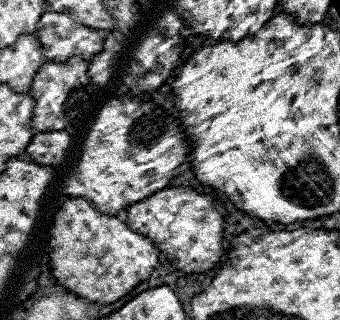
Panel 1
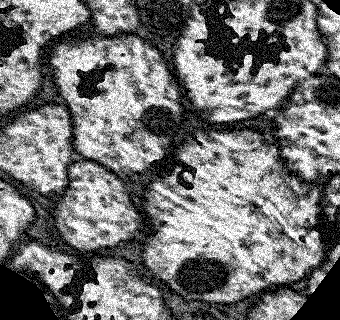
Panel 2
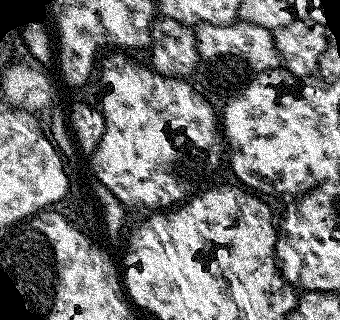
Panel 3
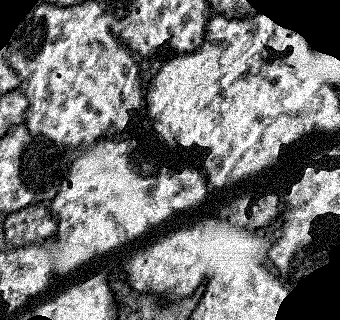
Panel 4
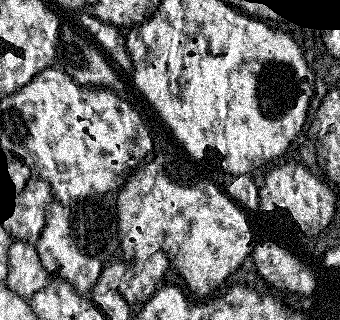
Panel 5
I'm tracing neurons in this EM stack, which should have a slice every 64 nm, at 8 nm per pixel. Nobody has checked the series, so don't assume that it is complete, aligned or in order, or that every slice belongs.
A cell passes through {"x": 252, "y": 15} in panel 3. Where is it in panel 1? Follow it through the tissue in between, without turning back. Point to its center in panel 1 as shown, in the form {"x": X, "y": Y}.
{"x": 16, "y": 66}

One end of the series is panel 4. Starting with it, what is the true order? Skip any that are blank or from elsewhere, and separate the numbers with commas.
4, 5, 1, 3, 2

